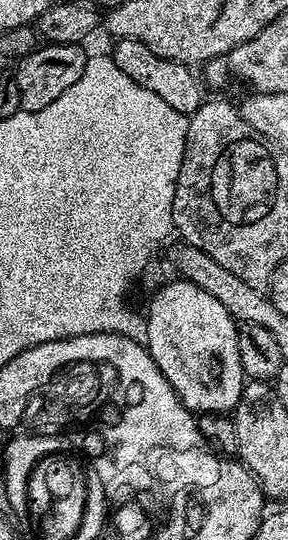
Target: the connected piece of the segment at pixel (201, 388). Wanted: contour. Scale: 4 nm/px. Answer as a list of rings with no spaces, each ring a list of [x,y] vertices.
[[[186,280],[167,282],[151,298],[145,309],[147,319],[147,336],[145,345],[151,358],[161,368],[165,380],[173,388],[173,392],[183,401],[183,407],[196,415],[216,412],[234,411],[245,385],[241,368],[241,352],[237,352],[237,336],[239,326],[235,317],[220,304],[214,296],[209,296],[205,288]]]

